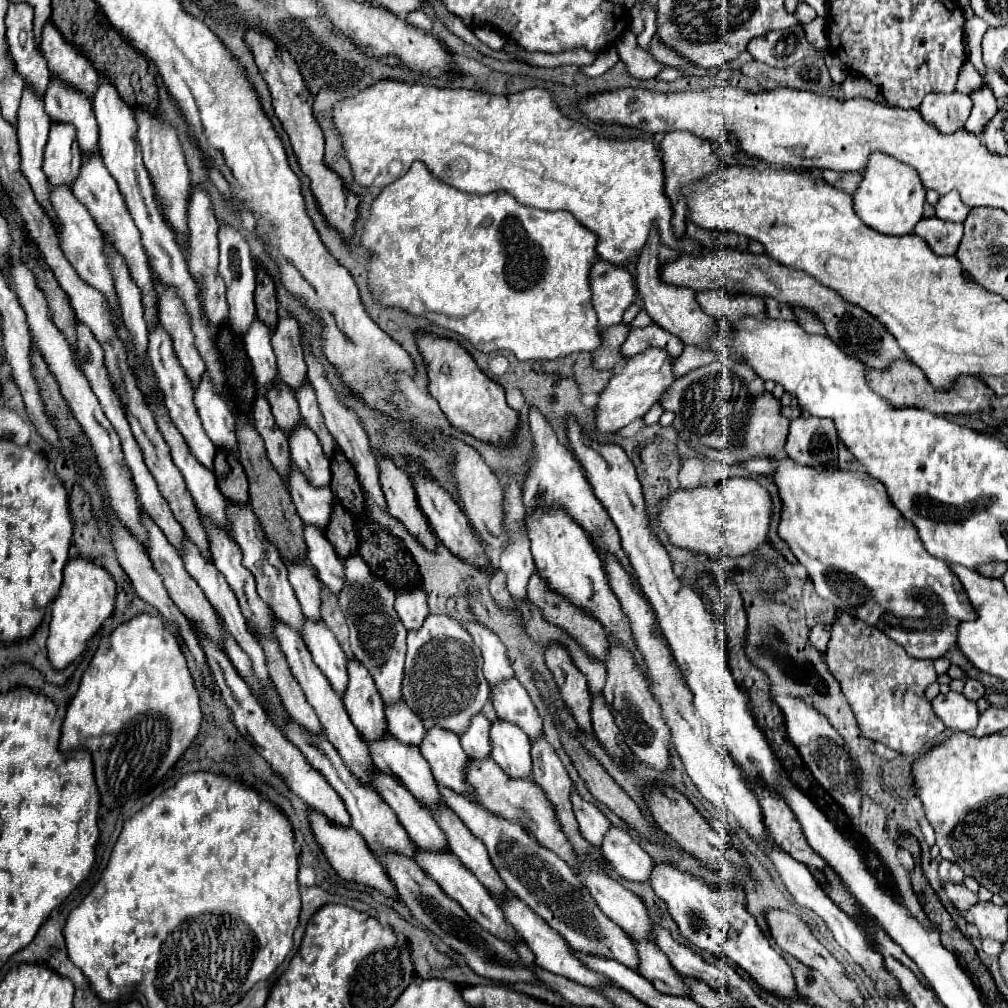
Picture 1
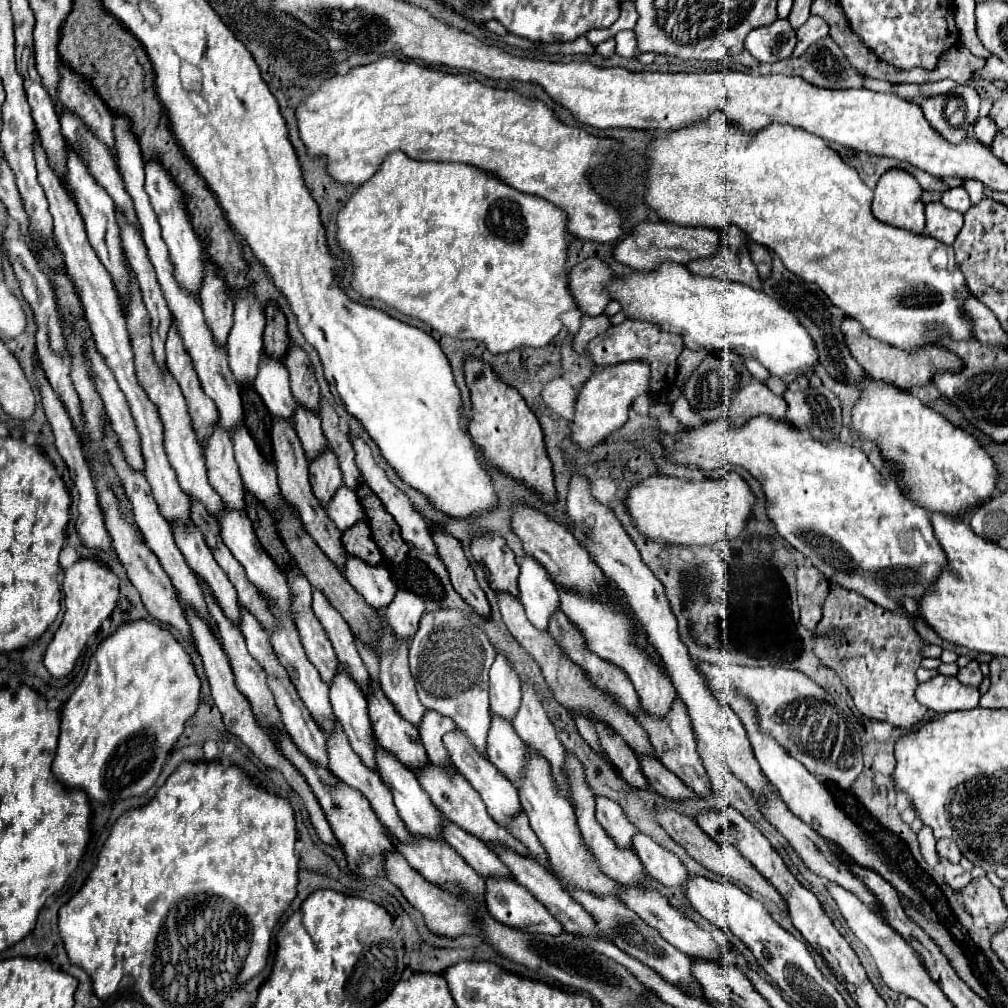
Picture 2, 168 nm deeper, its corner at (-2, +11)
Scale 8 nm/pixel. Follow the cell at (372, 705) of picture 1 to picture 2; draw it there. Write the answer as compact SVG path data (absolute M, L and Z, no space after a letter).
M370 680L368 684L366 702L368 702L368 716L378 744L386 752L394 754L408 768L418 768L426 764L428 762L426 750L422 750L422 742L418 738L416 726L406 722L396 712L392 702L386 700L376 680Z

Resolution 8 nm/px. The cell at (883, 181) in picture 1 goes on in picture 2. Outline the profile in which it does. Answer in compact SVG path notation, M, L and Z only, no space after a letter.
M890 168L882 174L874 188L872 214L890 226L910 232L924 232L922 188L916 178L902 170Z

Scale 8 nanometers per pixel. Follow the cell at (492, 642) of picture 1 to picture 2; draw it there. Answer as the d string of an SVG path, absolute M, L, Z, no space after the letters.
M498 652L490 668L490 710L510 720L518 708L520 678L510 660Z

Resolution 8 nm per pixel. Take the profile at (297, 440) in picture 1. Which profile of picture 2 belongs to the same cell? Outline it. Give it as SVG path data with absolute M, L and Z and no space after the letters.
M324 450L310 462L308 472L312 492L324 506L330 500L330 494L334 494L334 490L338 490L338 486L342 484L342 472L336 454L332 450Z

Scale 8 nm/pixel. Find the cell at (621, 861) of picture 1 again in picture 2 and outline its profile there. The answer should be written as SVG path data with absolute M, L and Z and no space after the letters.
M636 832L632 836L632 850L640 858L646 874L664 886L684 886L688 872L670 850L658 846L650 836Z

